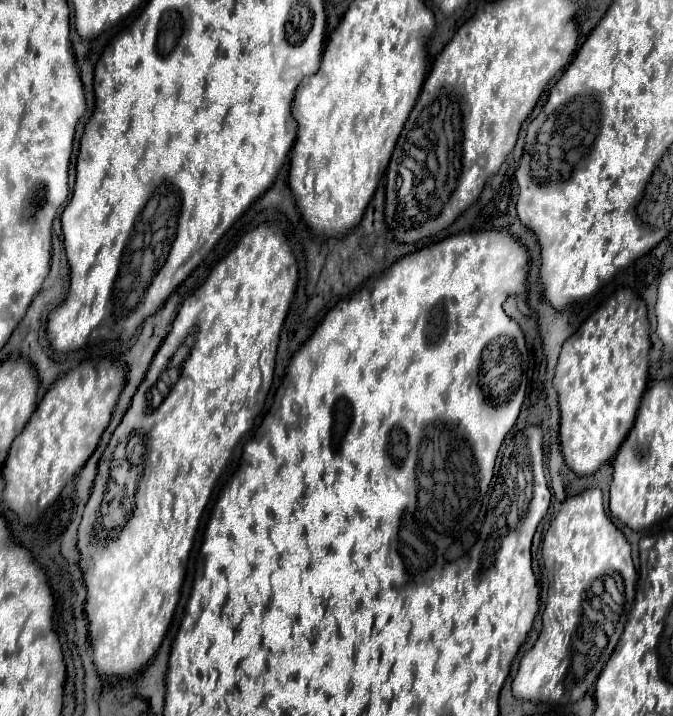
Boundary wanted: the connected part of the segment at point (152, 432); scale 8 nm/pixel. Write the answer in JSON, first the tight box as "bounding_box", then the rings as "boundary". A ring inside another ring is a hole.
{"bounding_box":[77,225,297,677],"boundary":[[[259,225],[257,229],[249,231],[247,235],[243,235],[239,239],[239,243],[235,245],[235,249],[209,273],[209,277],[205,279],[205,283],[183,301],[183,305],[179,307],[179,313],[173,321],[173,327],[169,331],[169,335],[165,337],[165,341],[161,343],[157,355],[153,357],[153,363],[143,379],[143,383],[139,385],[129,411],[125,413],[123,421],[119,423],[119,427],[115,429],[115,435],[111,437],[111,443],[107,445],[101,461],[99,461],[99,473],[93,485],[93,493],[91,499],[85,507],[83,513],[83,521],[79,525],[79,541],[77,541],[77,549],[81,553],[81,569],[85,575],[85,587],[87,587],[87,601],[85,601],[85,611],[87,611],[87,621],[89,621],[89,633],[91,633],[91,643],[93,643],[93,661],[97,665],[97,671],[101,675],[107,677],[127,677],[127,675],[135,675],[137,671],[141,671],[149,659],[157,653],[165,631],[169,627],[169,621],[173,617],[175,605],[179,601],[179,593],[181,593],[181,585],[183,585],[183,577],[185,577],[185,561],[189,557],[191,545],[193,545],[193,537],[199,525],[199,515],[203,513],[209,495],[213,491],[215,481],[221,475],[221,469],[227,465],[229,457],[239,443],[241,438],[251,429],[255,417],[259,415],[265,397],[269,393],[269,387],[273,383],[273,367],[275,367],[275,353],[277,353],[277,341],[279,341],[279,331],[283,327],[283,321],[287,317],[287,311],[291,307],[293,295],[295,295],[295,287],[297,287],[297,263],[295,263],[295,255],[285,239],[281,229],[275,225]],[[151,389],[157,389],[163,395],[161,405],[153,411],[147,413],[147,393]]]}

